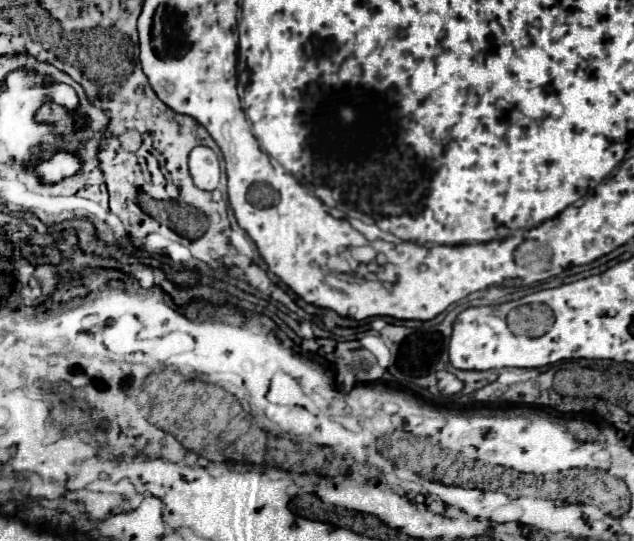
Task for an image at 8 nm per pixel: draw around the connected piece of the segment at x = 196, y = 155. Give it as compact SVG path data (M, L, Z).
M196 146L190 152L190 174L194 184L200 190L216 190L220 182L220 162L218 156L206 148L206 146Z

